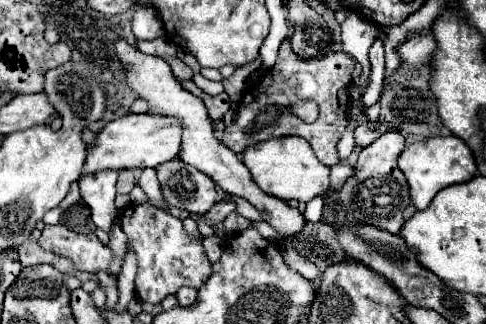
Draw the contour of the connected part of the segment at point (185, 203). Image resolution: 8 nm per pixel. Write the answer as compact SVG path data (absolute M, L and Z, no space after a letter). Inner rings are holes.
M181 160L159 164L157 180L169 206L173 204L191 214L207 214L217 202L213 180Z

